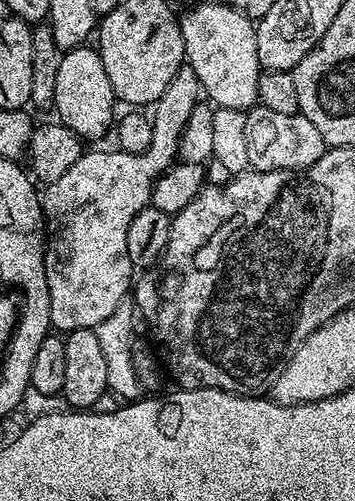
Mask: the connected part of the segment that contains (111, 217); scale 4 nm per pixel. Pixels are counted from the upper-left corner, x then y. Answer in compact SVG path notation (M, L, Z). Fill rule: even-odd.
M185 62L180 65L178 74L174 74L174 78L170 78L170 86L166 86L166 90L162 94L162 98L158 98L154 105L154 111L151 113L152 129L154 130L154 138L150 138L150 146L146 146L146 150L142 154L130 154L119 150L111 150L112 152L90 152L85 151L82 156L74 162L57 181L49 183L42 192L42 203L44 206L44 222L46 225L46 243L44 245L44 269L46 270L46 286L50 290L50 322L52 328L57 333L67 334L74 330L86 330L87 328L95 329L100 322L105 321L107 317L115 309L117 309L120 300L129 295L130 289L134 284L134 267L131 262L130 253L127 249L127 231L130 230L130 224L135 216L144 208L149 207L152 203L152 188L156 185L163 172L167 172L177 159L180 151L180 139L183 131L186 130L186 124L190 122L190 114L194 114L194 106L201 103L202 89L198 80L198 75L191 66Z

